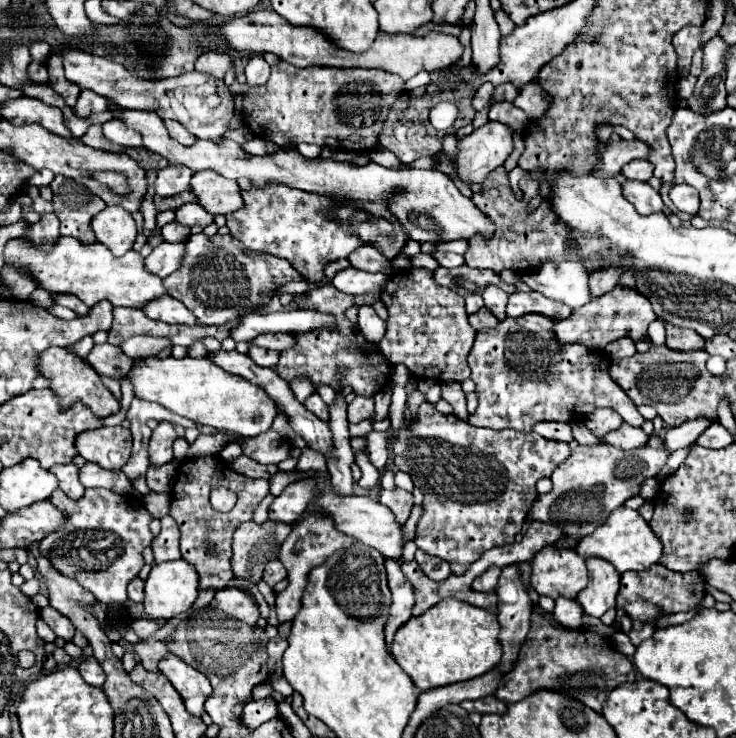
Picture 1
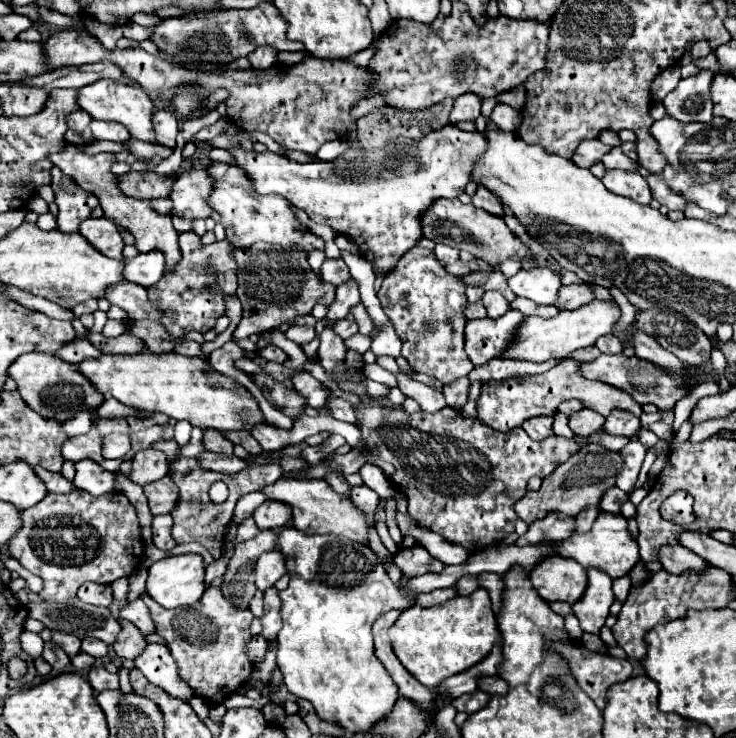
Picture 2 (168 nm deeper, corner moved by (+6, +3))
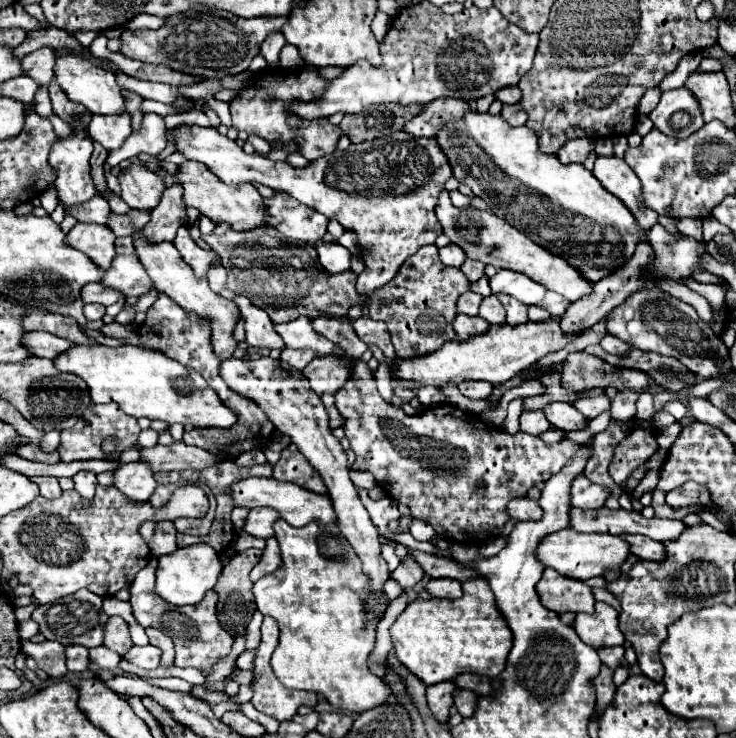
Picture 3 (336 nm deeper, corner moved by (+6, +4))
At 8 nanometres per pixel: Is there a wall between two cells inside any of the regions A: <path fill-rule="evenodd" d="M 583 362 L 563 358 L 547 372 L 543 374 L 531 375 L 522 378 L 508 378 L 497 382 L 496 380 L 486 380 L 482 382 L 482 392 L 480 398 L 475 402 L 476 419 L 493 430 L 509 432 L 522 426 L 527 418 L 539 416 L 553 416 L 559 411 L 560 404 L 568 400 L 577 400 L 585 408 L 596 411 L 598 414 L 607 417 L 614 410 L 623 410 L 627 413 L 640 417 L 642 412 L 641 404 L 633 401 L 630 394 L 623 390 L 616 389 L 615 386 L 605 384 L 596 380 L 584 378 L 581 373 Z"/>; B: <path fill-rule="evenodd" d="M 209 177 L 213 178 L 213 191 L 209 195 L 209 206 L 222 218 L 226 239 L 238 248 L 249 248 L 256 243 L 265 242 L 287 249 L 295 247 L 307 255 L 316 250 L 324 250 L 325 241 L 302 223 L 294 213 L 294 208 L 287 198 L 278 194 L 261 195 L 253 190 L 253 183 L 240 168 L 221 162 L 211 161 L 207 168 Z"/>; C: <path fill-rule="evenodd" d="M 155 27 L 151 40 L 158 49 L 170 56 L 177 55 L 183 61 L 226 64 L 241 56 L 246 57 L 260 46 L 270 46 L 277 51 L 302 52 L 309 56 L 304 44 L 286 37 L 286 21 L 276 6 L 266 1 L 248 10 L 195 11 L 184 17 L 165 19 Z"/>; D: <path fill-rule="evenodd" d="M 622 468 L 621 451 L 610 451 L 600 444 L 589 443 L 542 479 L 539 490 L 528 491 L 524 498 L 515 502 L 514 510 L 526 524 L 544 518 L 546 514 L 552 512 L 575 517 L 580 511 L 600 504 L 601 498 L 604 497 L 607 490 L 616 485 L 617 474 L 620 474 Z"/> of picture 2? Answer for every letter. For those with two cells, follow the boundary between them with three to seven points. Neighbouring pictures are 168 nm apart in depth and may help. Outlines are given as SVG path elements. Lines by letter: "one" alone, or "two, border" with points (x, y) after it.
A: one
B: one
C: one
D: one

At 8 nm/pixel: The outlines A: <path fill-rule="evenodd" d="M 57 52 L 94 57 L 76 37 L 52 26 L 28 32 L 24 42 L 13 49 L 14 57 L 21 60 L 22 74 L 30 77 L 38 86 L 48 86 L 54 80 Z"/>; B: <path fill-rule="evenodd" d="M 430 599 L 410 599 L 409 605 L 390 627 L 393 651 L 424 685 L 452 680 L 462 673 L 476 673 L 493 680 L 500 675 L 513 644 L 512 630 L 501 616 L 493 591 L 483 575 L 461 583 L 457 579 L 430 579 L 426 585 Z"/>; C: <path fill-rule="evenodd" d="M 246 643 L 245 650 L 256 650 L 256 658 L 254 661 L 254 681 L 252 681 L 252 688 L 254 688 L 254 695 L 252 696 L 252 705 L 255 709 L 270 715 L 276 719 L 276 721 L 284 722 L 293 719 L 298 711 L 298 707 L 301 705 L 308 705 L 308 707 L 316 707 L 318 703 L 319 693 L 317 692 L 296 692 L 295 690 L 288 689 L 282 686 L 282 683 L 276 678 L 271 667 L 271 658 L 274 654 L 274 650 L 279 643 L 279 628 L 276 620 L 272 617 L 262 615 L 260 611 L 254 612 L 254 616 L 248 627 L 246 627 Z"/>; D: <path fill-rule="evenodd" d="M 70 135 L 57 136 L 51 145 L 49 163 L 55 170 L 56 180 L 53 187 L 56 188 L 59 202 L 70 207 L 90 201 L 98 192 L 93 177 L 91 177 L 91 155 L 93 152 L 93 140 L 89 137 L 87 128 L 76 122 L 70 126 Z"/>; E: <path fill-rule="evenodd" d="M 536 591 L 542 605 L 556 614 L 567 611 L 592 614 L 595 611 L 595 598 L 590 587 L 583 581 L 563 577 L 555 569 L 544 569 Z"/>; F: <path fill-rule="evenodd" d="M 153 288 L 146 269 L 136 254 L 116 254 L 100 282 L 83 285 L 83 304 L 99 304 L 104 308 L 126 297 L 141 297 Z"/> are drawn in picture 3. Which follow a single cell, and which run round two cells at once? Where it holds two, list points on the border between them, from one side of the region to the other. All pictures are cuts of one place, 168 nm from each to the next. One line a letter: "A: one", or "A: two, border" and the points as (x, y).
A: two, border (56, 52), (49, 46), (41, 46), (26, 54), (21, 60)
B: two, border (461, 583), (462, 594), (458, 598), (431, 598)
C: two, border (265, 616), (260, 625), (260, 639), (255, 649)
D: one
E: one
F: two, border (98, 282), (115, 289), (123, 297)

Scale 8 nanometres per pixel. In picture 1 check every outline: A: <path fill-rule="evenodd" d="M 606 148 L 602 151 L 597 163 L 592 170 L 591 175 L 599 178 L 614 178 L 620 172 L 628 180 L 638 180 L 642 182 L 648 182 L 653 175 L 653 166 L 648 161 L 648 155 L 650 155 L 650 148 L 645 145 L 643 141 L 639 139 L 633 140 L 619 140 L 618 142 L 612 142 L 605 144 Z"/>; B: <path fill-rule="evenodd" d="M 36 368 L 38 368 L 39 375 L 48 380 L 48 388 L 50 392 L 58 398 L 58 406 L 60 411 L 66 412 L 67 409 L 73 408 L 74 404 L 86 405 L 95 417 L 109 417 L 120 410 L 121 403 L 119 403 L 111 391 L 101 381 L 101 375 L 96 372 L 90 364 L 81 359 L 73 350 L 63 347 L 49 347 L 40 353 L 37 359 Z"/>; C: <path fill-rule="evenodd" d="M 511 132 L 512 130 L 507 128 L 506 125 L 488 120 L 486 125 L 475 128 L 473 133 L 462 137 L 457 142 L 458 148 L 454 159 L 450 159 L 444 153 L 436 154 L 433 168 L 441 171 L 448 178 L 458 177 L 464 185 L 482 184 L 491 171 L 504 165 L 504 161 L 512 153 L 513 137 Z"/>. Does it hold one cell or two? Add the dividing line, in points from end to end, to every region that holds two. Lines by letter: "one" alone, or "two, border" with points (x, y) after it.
A: two, border (646, 158), (630, 160), (621, 171)
B: one
C: one

